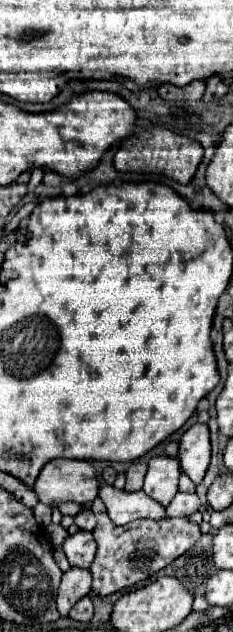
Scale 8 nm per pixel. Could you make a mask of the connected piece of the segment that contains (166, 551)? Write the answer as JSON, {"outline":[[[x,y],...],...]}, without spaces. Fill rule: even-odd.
{"outline":[[[100,498],[92,502],[92,512],[96,514],[96,528],[94,538],[98,544],[96,558],[90,566],[92,572],[92,592],[98,596],[114,594],[122,588],[130,588],[142,580],[146,580],[148,574],[162,570],[170,562],[174,562],[178,556],[182,556],[186,550],[194,546],[194,542],[200,538],[200,526],[192,522],[190,518],[162,518],[162,520],[134,520],[126,526],[114,526],[106,514],[106,506]]]}

